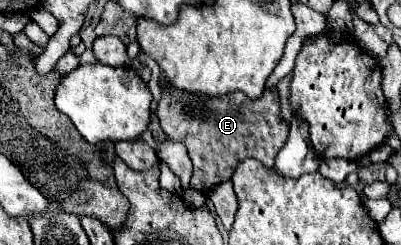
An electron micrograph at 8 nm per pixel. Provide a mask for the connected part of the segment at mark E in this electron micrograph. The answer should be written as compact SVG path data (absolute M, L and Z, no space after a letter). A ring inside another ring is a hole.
M163 78L159 84L159 124L171 140L179 140L187 146L193 160L191 186L195 190L209 192L215 184L229 180L235 166L245 158L255 158L265 168L273 168L275 156L287 142L289 134L289 124L281 118L279 92L275 86L267 88L261 98L251 100L243 92L225 96L197 96L191 92L179 92L179 88L171 88L171 84L167 84Z

